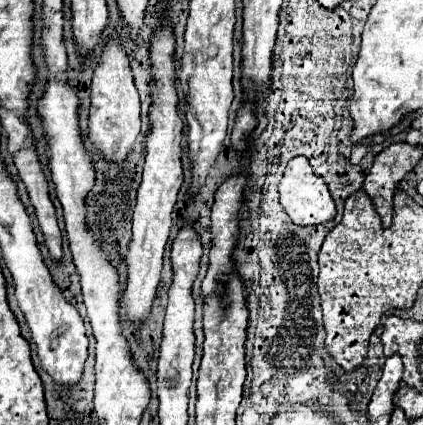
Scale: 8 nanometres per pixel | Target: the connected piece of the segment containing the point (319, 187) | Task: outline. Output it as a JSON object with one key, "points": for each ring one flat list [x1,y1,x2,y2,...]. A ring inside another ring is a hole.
{"points":[[294,157,288,161,278,191,280,191,280,203,284,211,290,215,290,219,296,225,320,225,336,215,334,199,330,197,326,181,312,171,306,157]]}

